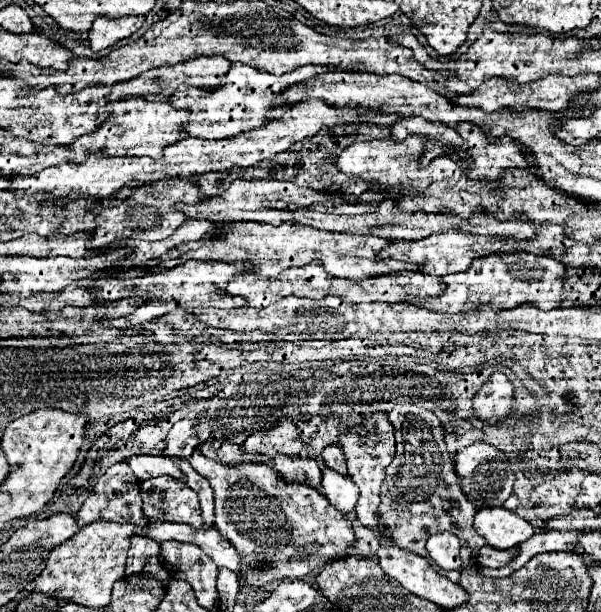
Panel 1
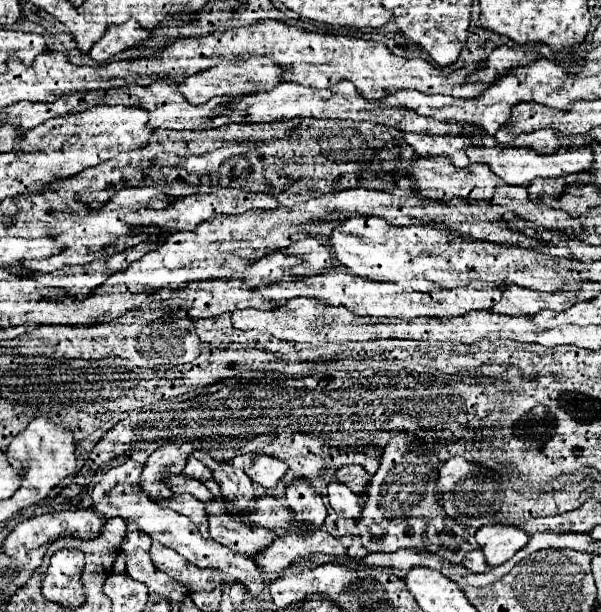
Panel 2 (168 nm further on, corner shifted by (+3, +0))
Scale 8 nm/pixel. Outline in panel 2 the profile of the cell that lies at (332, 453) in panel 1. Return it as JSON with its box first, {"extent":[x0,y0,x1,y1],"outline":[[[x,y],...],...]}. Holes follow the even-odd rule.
{"extent":[335,464,369,494],"outline":[[[351,464],[351,466],[341,466],[337,472],[335,472],[335,476],[337,476],[337,480],[339,482],[343,482],[343,484],[347,484],[355,494],[365,494],[365,486],[369,484],[369,474],[365,472],[365,468],[363,466],[355,466],[355,464]]]}

